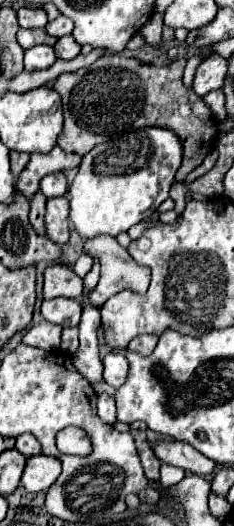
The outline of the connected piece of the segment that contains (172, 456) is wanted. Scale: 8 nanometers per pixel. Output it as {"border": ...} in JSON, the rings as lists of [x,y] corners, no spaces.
{"border":[[[156,441],[152,445],[154,455],[166,463],[166,465],[174,465],[174,467],[182,467],[184,471],[196,473],[196,475],[208,475],[214,471],[216,463],[208,461],[208,457],[204,457],[200,451],[192,449],[192,445],[184,443],[184,441]]]}

